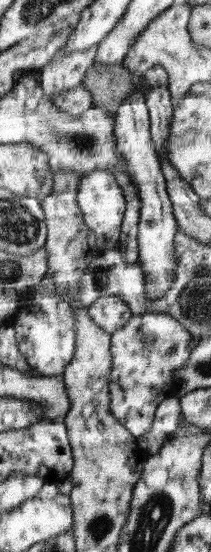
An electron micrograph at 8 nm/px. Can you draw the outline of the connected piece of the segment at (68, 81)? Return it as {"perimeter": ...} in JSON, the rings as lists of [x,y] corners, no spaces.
{"perimeter":[[[97,45],[88,50],[77,50],[44,67],[40,83],[45,95],[53,100],[57,94],[81,85],[87,69],[95,62],[96,51]]]}

